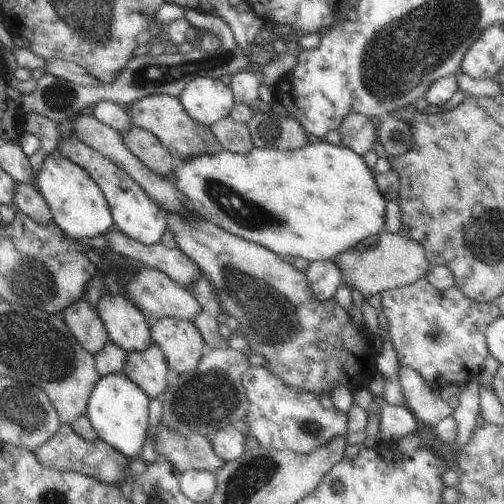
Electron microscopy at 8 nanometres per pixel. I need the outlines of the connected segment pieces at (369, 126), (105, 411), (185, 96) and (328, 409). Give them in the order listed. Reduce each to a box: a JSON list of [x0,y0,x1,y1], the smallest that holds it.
[[339,113,376,156],[85,372,150,460],[179,77,235,127],[242,365,347,453]]

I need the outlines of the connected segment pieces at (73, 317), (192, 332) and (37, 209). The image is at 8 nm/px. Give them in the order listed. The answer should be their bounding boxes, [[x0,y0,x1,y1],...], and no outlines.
[[62,297,109,355],[151,317,207,375],[14,182,53,224]]

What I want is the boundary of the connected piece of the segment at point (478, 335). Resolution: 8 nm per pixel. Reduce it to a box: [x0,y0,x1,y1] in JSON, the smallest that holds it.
[380,276,501,391]

